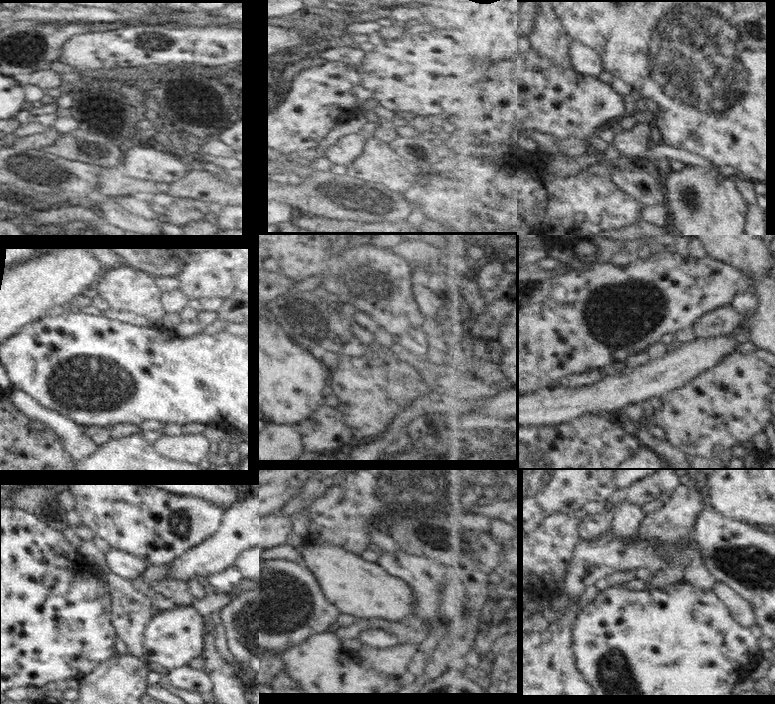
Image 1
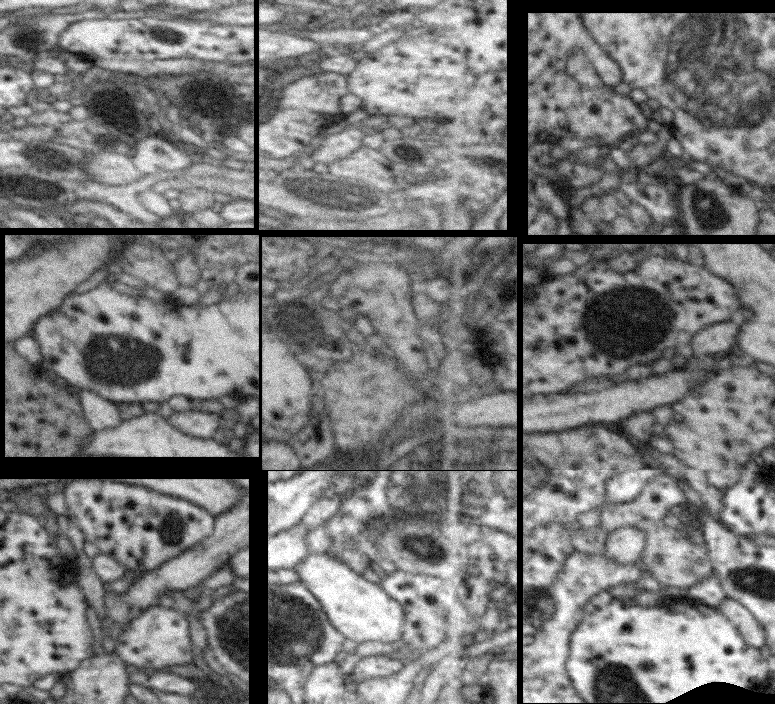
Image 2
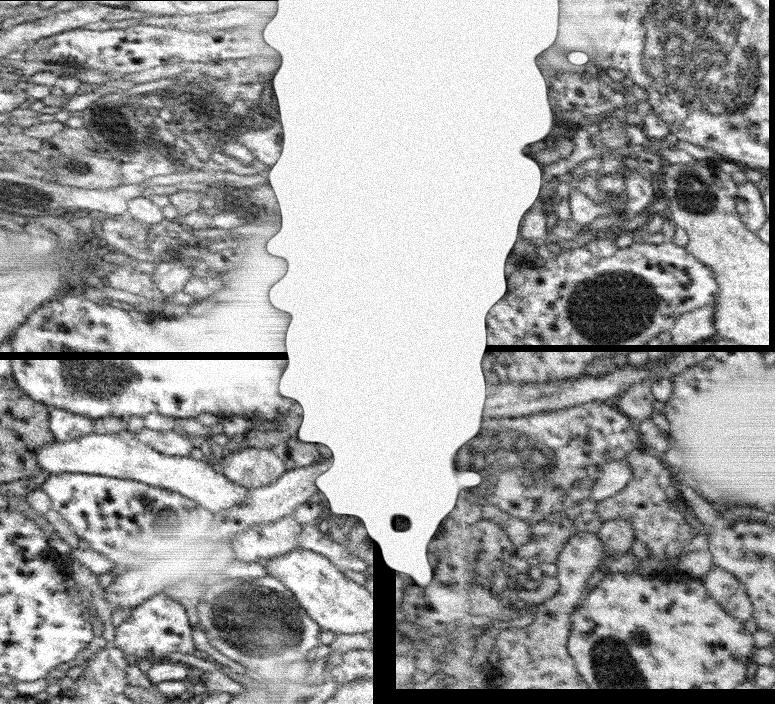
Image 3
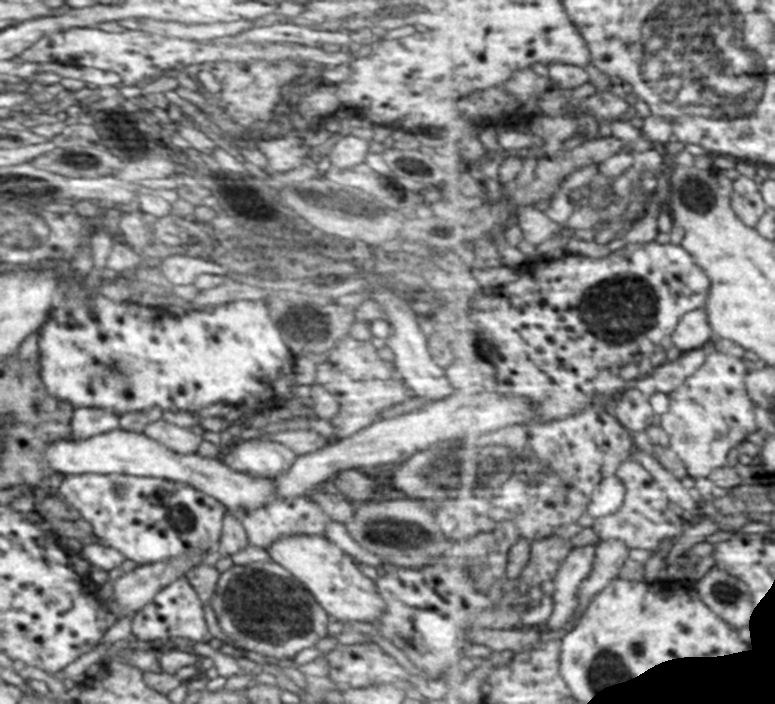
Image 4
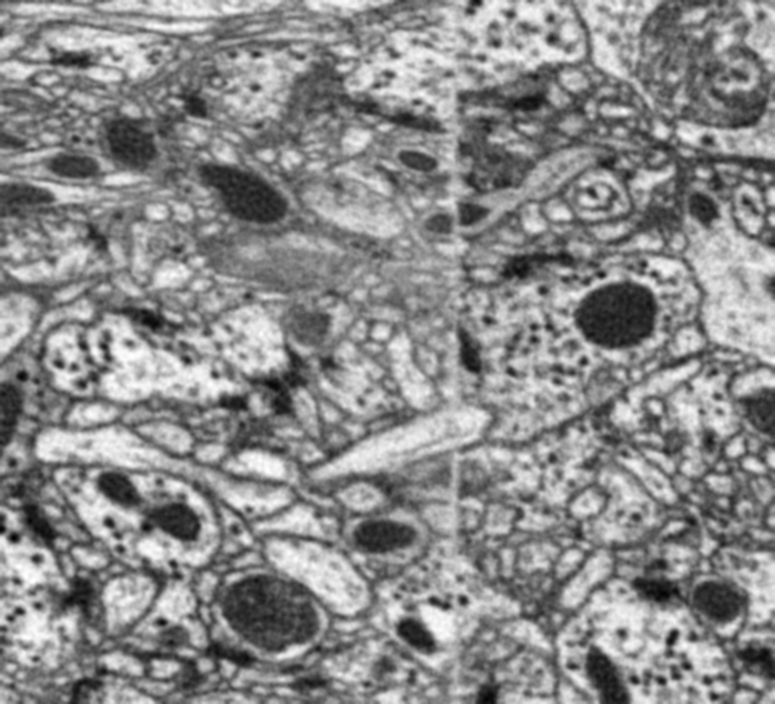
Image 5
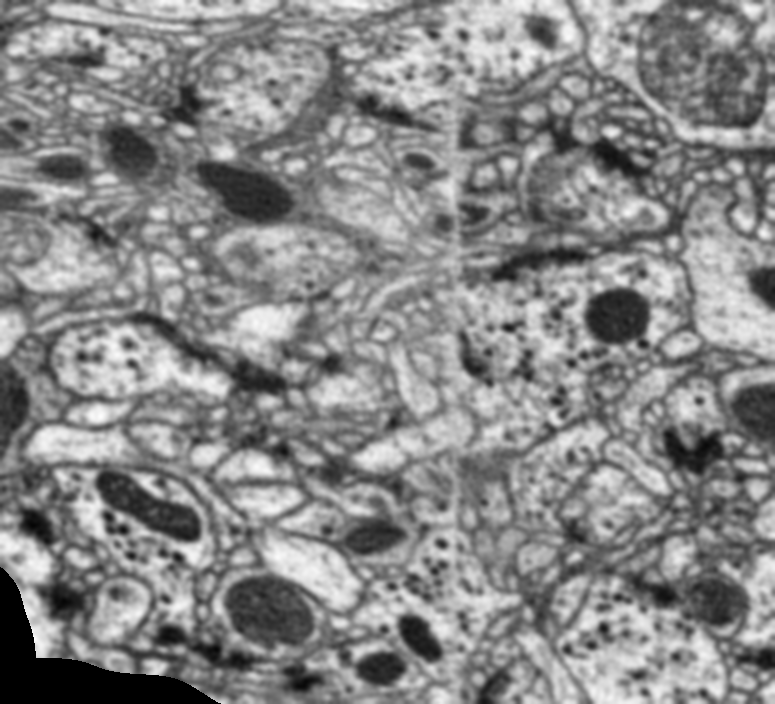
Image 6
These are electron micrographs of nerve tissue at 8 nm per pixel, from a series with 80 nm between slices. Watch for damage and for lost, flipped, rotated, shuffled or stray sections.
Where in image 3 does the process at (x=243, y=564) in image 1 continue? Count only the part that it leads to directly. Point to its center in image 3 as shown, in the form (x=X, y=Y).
(x=258, y=546)

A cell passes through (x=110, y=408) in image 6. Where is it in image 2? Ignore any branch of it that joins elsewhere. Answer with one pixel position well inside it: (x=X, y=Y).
(x=101, y=414)

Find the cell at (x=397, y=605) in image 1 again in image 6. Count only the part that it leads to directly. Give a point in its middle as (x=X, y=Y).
(x=317, y=567)

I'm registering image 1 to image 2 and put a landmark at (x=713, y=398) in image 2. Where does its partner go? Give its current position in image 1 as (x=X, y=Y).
(x=705, y=386)

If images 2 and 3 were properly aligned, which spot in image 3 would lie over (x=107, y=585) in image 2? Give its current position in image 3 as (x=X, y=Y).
(x=105, y=577)

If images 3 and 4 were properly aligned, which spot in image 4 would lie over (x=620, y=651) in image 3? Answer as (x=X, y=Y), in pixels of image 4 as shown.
(x=618, y=665)

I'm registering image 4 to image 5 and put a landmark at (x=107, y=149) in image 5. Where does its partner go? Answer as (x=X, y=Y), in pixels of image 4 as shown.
(x=104, y=145)

